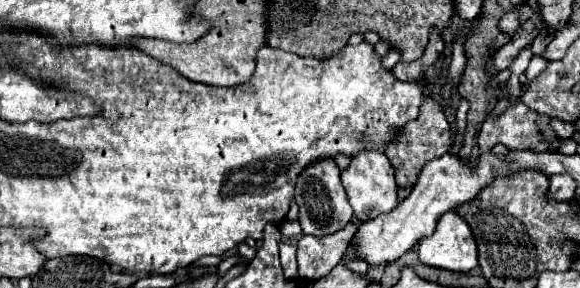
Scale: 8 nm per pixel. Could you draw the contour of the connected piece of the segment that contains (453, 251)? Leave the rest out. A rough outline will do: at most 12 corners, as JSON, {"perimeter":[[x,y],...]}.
{"perimeter":[[455,210],[439,218],[417,254],[427,266],[469,272],[477,242]]}

